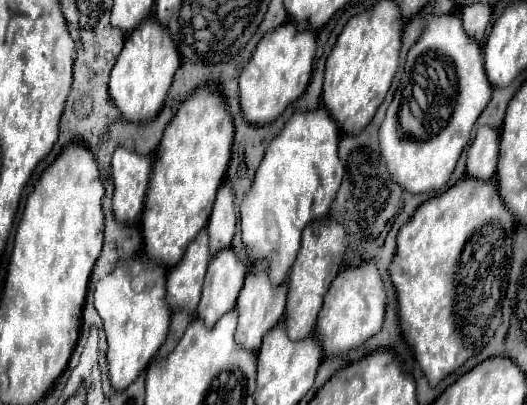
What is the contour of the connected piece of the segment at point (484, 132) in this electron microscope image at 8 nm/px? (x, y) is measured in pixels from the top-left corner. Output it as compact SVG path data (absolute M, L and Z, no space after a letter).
M480 126L476 132L476 138L468 150L468 170L466 174L470 178L480 180L492 180L496 174L496 162L498 162L498 144L500 136L490 126Z

